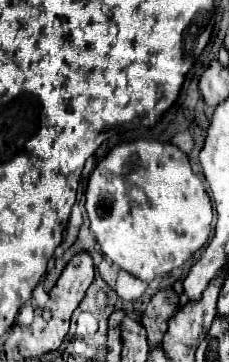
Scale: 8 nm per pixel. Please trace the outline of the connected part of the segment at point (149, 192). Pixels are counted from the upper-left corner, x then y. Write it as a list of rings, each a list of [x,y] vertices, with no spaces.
[[[139,139],[115,146],[93,170],[87,184],[87,216],[91,232],[97,238],[103,254],[131,276],[151,282],[155,276],[165,276],[199,252],[211,234],[213,205],[201,178],[191,170],[189,158],[173,144]]]

